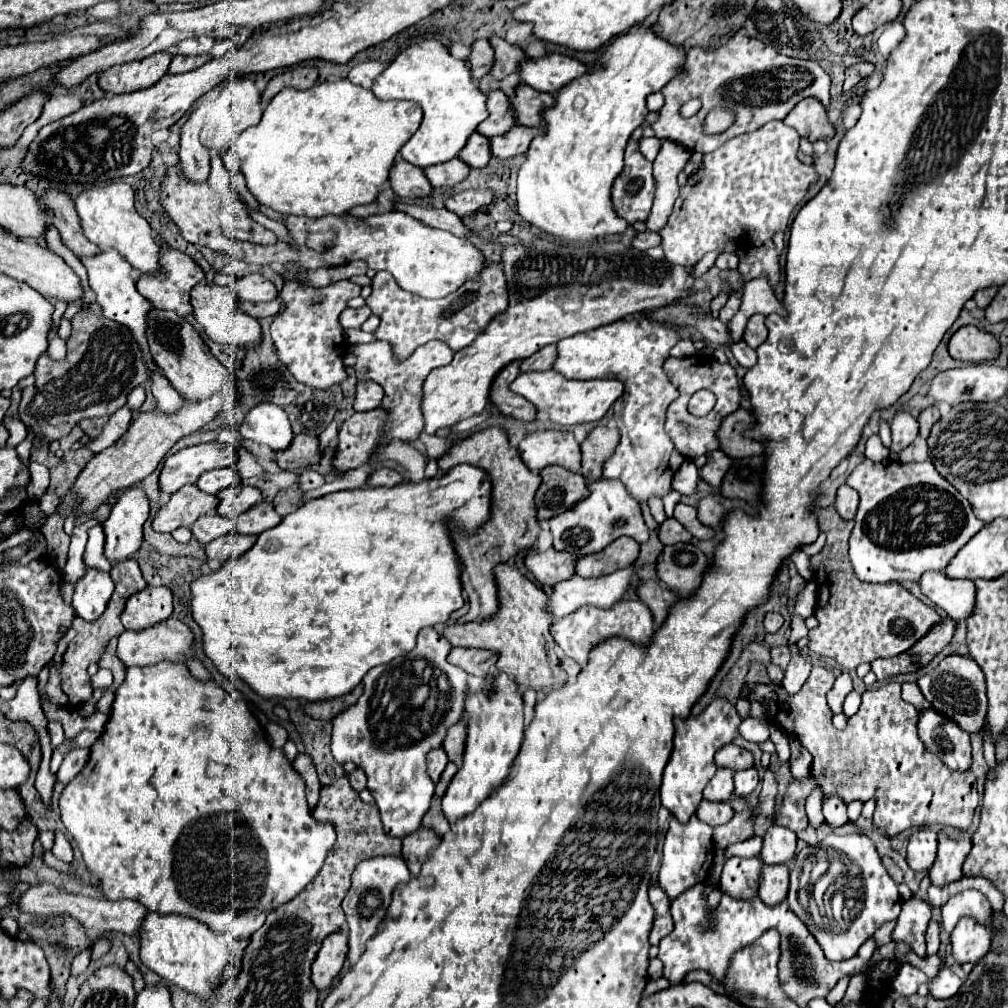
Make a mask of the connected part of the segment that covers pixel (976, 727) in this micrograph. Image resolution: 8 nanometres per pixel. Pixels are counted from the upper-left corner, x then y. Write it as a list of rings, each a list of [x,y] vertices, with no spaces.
[[[950,654],[932,672],[924,674],[918,680],[918,686],[924,694],[924,698],[932,704],[932,708],[936,712],[944,714],[946,718],[954,720],[962,730],[966,730],[968,734],[982,730],[982,726],[986,722],[988,698],[986,698],[986,682],[984,682],[982,668],[974,662],[974,658]]]

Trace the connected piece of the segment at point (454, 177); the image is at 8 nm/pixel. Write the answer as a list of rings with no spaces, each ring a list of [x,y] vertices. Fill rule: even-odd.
[[[454,158],[450,162],[442,162],[438,166],[426,168],[424,174],[434,188],[440,188],[440,186],[454,186],[462,182],[468,176],[468,170],[470,168],[464,162],[460,162],[460,158]]]

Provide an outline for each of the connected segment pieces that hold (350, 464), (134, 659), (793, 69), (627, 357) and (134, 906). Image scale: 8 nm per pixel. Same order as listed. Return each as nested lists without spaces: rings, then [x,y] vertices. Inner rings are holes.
[[[382,408],[360,412],[348,418],[338,432],[338,446],[332,458],[334,470],[348,472],[362,466],[372,456],[380,440],[384,420],[386,412]]]
[[[168,618],[166,622],[158,622],[158,626],[150,626],[146,630],[124,630],[118,636],[118,650],[116,656],[122,660],[124,666],[148,666],[158,664],[162,660],[170,662],[184,662],[184,658],[192,658],[192,632],[186,624],[176,618]]]
[[[738,30],[734,36],[720,44],[718,48],[694,46],[688,50],[686,74],[678,74],[662,90],[666,104],[660,108],[658,120],[652,124],[652,130],[660,140],[674,140],[686,146],[692,152],[712,152],[732,136],[754,132],[770,120],[784,120],[786,114],[804,98],[814,96],[826,108],[830,104],[830,76],[814,60],[796,60],[776,52],[772,46],[766,46],[758,38],[746,36]],[[700,98],[702,108],[692,118],[680,116],[680,106],[690,100]],[[716,106],[726,106],[736,112],[736,122],[724,134],[706,136],[702,132],[702,122],[706,114]]]
[[[642,314],[642,318],[634,316],[632,320],[618,320],[558,342],[554,370],[562,376],[572,380],[618,378],[624,382],[626,390],[622,398],[614,402],[614,420],[620,430],[620,444],[606,460],[602,476],[620,480],[640,502],[646,502],[652,494],[664,496],[670,492],[672,476],[684,462],[678,450],[674,450],[670,436],[664,432],[666,408],[678,398],[678,390],[670,384],[662,366],[670,356],[670,348],[676,346],[678,340],[680,332],[676,328]]]
[[[40,882],[40,884],[30,886],[30,888],[22,894],[22,898],[20,898],[18,904],[20,904],[20,910],[22,910],[22,912],[30,912],[30,914],[62,914],[62,916],[66,914],[66,916],[76,918],[76,920],[84,926],[88,944],[80,950],[80,954],[78,954],[78,956],[74,958],[74,962],[72,962],[72,970],[70,970],[70,972],[72,972],[74,976],[82,974],[82,972],[88,968],[92,944],[98,940],[98,936],[100,936],[102,932],[108,932],[108,930],[110,930],[110,932],[122,932],[122,934],[128,934],[128,936],[138,934],[138,928],[140,928],[144,916],[148,914],[148,910],[146,910],[142,904],[134,902],[134,900],[126,900],[126,902],[124,902],[124,900],[116,900],[116,902],[112,902],[112,900],[94,900],[94,898],[86,898],[86,896],[68,894],[68,892],[56,888],[56,886],[50,884],[50,882]]]

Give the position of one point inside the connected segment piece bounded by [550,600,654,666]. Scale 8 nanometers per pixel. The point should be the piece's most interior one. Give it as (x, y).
(577, 633)

